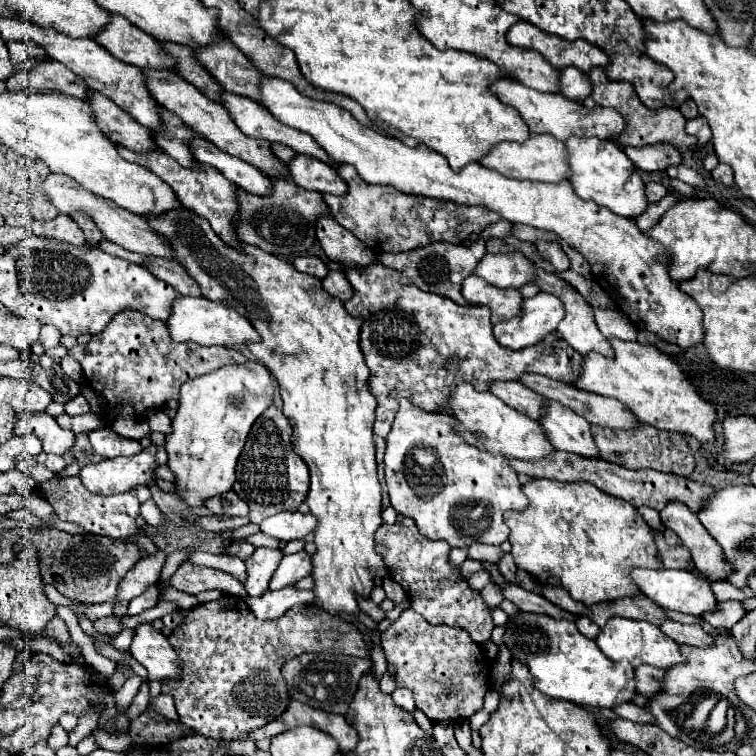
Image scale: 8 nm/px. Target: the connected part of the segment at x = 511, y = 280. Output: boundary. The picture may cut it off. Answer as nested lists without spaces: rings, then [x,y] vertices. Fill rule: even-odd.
[[[522,252],[486,254],[476,266],[476,276],[498,288],[522,288],[536,276],[536,266]]]

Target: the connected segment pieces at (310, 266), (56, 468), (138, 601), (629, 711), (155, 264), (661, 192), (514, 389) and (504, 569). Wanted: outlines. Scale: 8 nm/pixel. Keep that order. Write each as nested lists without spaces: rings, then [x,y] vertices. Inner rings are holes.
[[[300,256],[300,258],[294,260],[294,266],[296,266],[296,270],[312,274],[312,276],[316,276],[320,280],[328,274],[328,266],[316,256]]]
[[[40,452],[40,454],[36,456],[36,462],[44,464],[48,470],[52,470],[52,472],[56,472],[56,474],[66,466],[66,462],[64,462],[64,458],[62,458],[62,456],[46,454],[46,452]]]
[[[150,586],[144,594],[140,594],[140,596],[136,596],[136,598],[130,600],[130,604],[128,604],[128,614],[134,616],[134,614],[140,614],[140,612],[152,608],[152,606],[158,602],[158,596],[160,596],[160,594],[158,594],[158,588],[156,588],[156,586]]]
[[[632,702],[624,704],[624,706],[616,706],[614,712],[620,716],[620,718],[626,718],[626,720],[632,720],[632,722],[642,722],[642,724],[654,724],[656,718],[646,710],[646,708],[640,708]]]
[[[148,258],[148,264],[146,268],[160,280],[164,280],[166,284],[174,286],[180,294],[184,296],[202,296],[200,292],[200,286],[188,276],[186,268],[178,262],[168,262],[168,260],[162,260],[162,258]]]
[[[658,182],[646,184],[646,198],[648,198],[648,202],[658,202],[658,200],[664,198],[666,194],[668,194],[668,190],[666,190],[662,184],[658,184]]]
[[[494,382],[490,386],[490,392],[496,394],[502,402],[516,408],[518,412],[528,414],[530,418],[538,420],[544,414],[544,396],[536,394],[522,382]]]
[[[508,552],[504,558],[500,558],[500,562],[496,562],[498,564],[498,568],[500,568],[500,572],[506,576],[506,580],[508,582],[516,582],[516,564],[514,564],[514,558],[512,558],[512,554]]]

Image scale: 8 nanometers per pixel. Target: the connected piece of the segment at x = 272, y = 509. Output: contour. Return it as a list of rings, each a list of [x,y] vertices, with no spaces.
[[[270,406],[252,426],[246,446],[238,458],[236,466],[236,484],[234,492],[244,498],[250,506],[250,522],[260,524],[264,518],[278,512],[296,512],[298,506],[306,500],[310,488],[308,466],[292,450],[290,444],[292,428],[288,418],[276,406]]]

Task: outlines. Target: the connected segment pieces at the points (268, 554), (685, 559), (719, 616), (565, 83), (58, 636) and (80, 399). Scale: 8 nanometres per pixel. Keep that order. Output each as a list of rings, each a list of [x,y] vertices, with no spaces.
[[[256,548],[256,552],[246,560],[248,580],[244,584],[248,596],[260,596],[268,590],[268,582],[282,560],[280,548]]]
[[[654,532],[654,538],[656,538],[656,546],[660,550],[660,556],[662,556],[662,562],[664,562],[664,568],[676,568],[676,570],[686,570],[690,566],[690,550],[686,546],[680,546],[680,548],[670,548],[666,542],[664,542],[664,536],[662,532]]]
[[[730,600],[730,602],[720,602],[716,614],[704,614],[704,620],[714,628],[732,628],[744,614],[746,614],[744,604]]]
[[[564,68],[560,78],[560,90],[572,100],[584,100],[592,94],[592,82],[586,72],[578,68]]]
[[[54,616],[54,618],[48,622],[48,626],[44,626],[42,636],[48,636],[48,638],[52,638],[52,640],[58,642],[58,644],[64,644],[66,640],[70,640],[70,634],[68,634],[68,628],[66,628],[64,620],[58,618],[58,616]]]
[[[78,394],[76,398],[72,398],[66,404],[66,414],[70,414],[70,416],[78,416],[78,414],[86,414],[86,412],[90,412],[90,406],[82,394]]]

